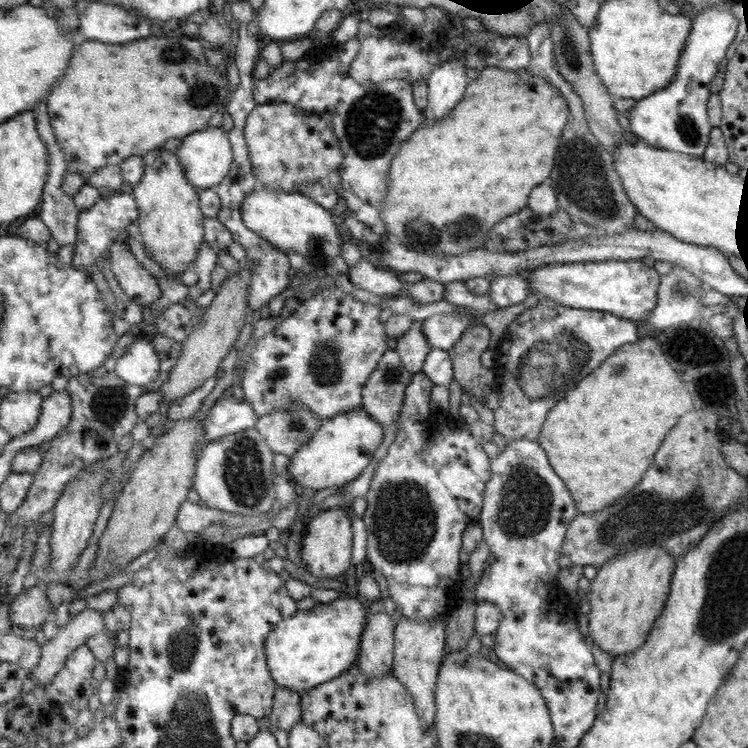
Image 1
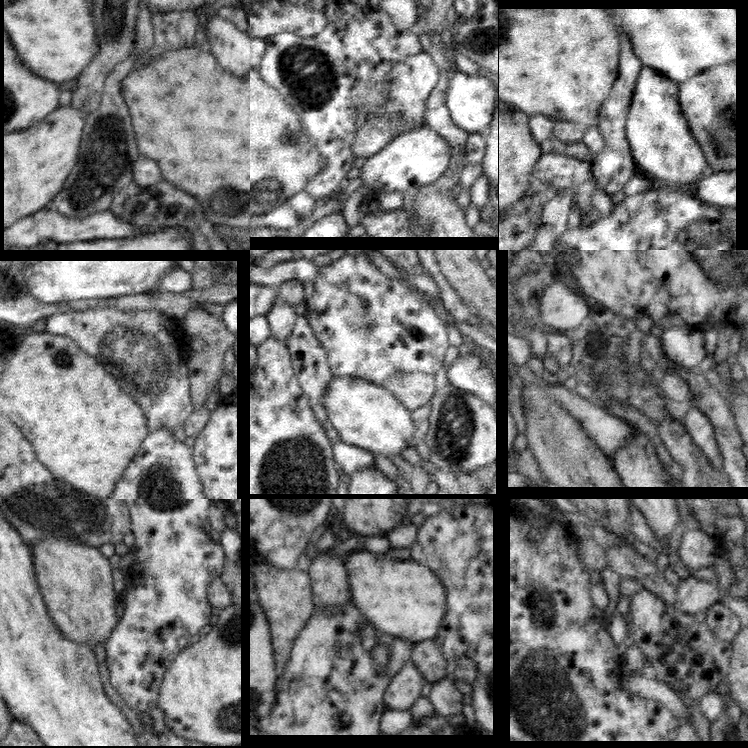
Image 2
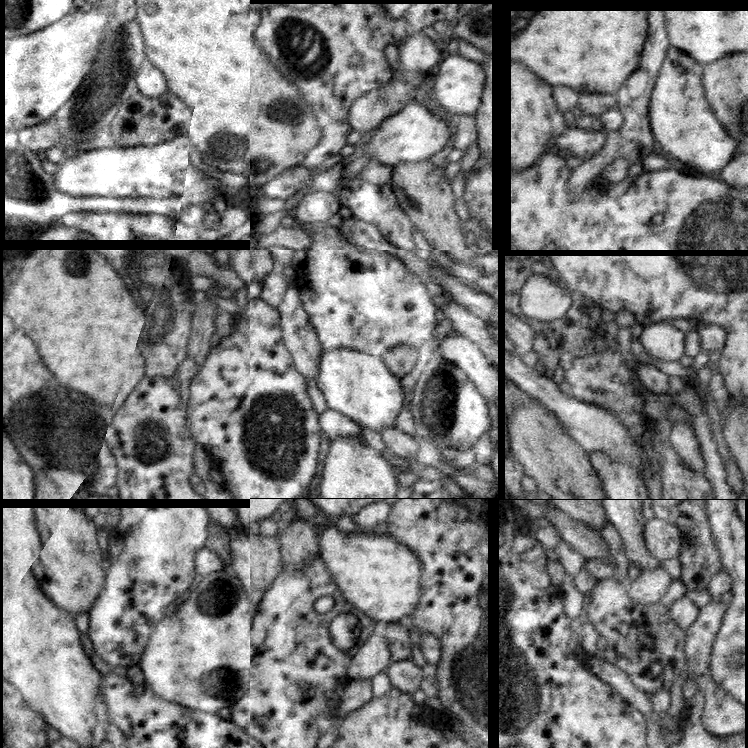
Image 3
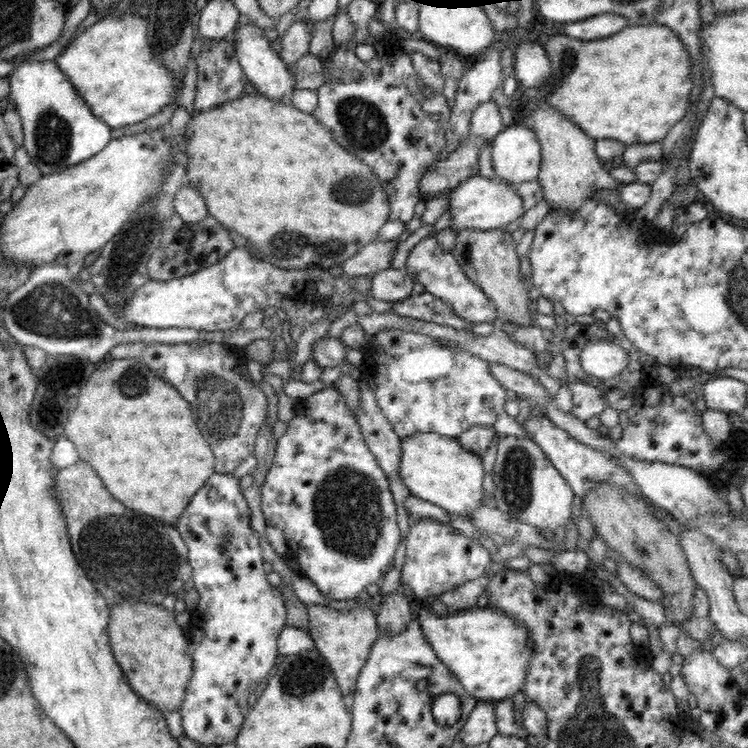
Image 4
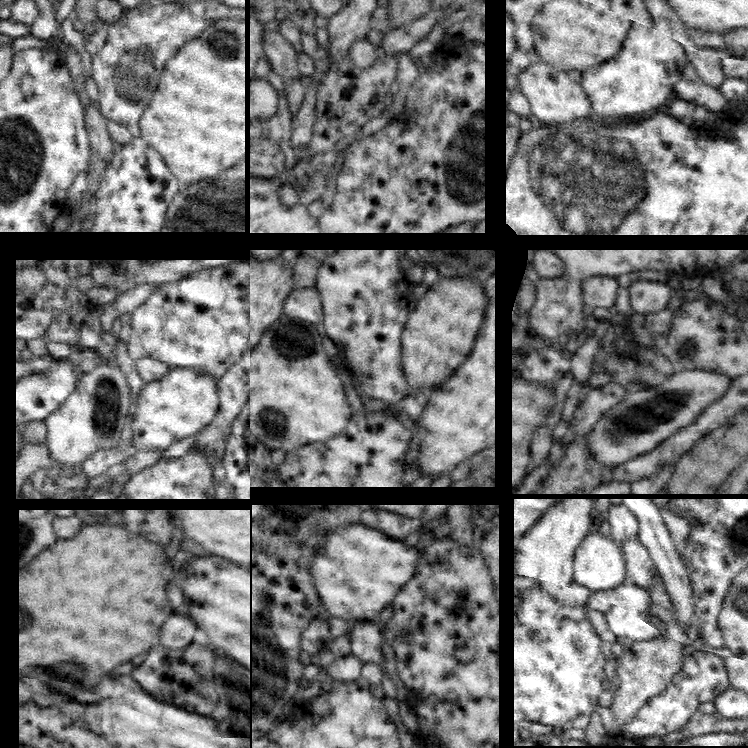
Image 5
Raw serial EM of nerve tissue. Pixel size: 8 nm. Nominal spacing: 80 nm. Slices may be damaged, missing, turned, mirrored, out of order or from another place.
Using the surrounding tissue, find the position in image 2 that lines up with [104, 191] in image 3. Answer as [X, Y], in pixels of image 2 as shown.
[86, 292]

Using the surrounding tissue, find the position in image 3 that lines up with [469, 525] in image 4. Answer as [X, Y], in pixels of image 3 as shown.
[390, 447]

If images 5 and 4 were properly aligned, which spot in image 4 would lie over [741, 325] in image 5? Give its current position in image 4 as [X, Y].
[631, 418]

